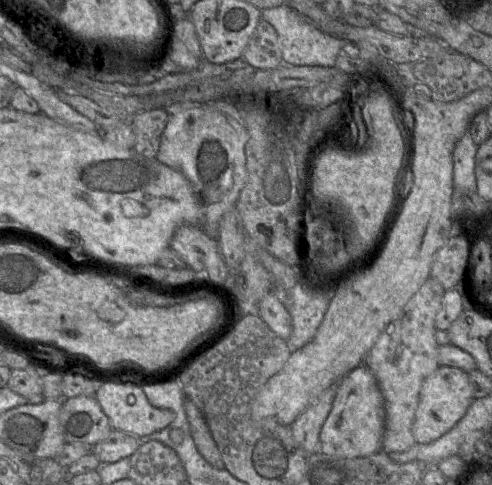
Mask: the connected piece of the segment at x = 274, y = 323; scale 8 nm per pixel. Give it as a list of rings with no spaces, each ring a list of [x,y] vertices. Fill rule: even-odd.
[[[274,292],[266,294],[261,299],[258,315],[277,336],[288,340],[292,331],[291,317]]]

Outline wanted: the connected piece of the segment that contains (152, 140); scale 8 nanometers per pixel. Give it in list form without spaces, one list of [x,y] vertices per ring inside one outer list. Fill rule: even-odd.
[[[150,108],[135,114],[133,117],[133,129],[136,135],[134,151],[143,157],[155,158],[167,122],[168,112],[165,108]]]

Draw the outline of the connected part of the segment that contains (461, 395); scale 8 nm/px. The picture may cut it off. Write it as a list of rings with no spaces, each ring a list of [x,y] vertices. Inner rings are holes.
[[[439,366],[423,382],[412,434],[416,443],[430,443],[454,427],[465,415],[473,401],[468,373],[455,367]]]

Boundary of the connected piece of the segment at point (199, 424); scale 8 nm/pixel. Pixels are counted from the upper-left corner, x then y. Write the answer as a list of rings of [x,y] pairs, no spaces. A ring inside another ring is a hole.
[[[185,397],[184,404],[190,434],[200,455],[213,467],[225,469],[217,445],[199,408]]]

